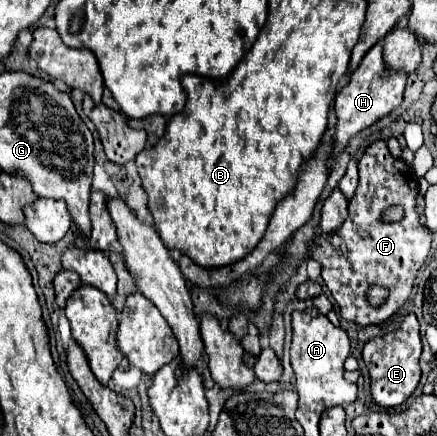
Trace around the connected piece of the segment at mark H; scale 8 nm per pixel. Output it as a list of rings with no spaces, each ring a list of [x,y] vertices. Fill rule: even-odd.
[[[376,43],[360,61],[358,69],[350,75],[350,81],[340,89],[334,99],[334,113],[336,113],[336,127],[334,127],[334,159],[346,149],[350,137],[360,133],[362,129],[370,127],[390,111],[394,111],[402,103],[402,93],[406,87],[406,75],[402,69],[394,71],[384,63],[382,45]]]

